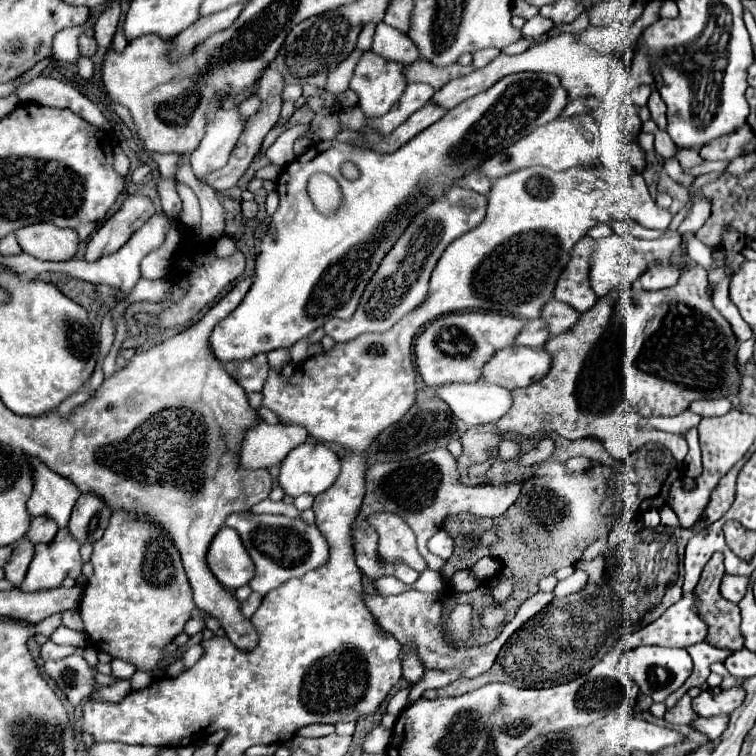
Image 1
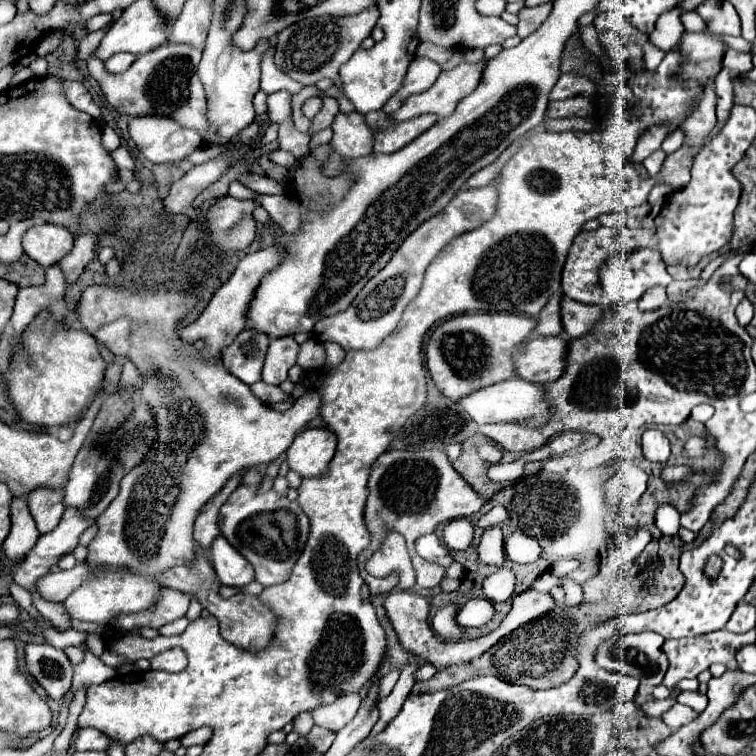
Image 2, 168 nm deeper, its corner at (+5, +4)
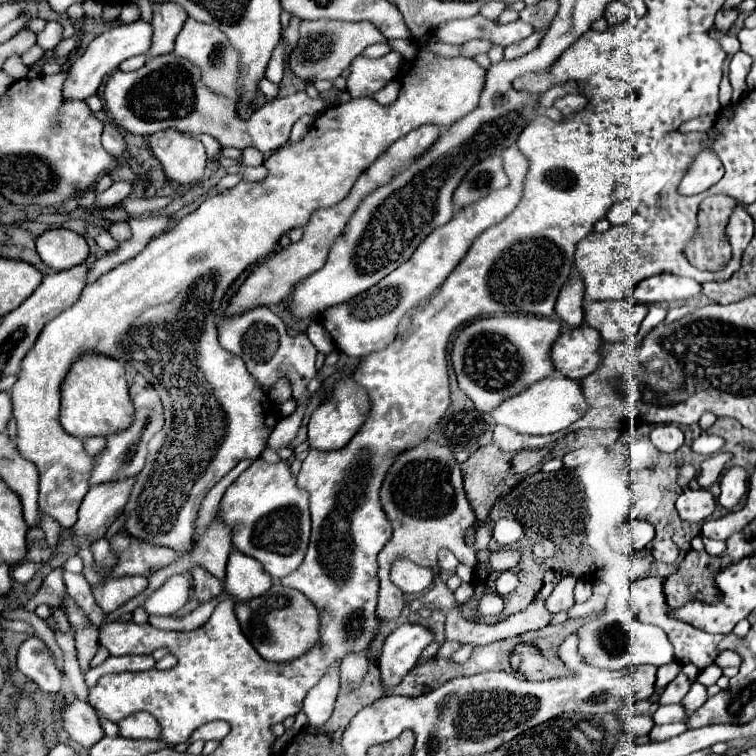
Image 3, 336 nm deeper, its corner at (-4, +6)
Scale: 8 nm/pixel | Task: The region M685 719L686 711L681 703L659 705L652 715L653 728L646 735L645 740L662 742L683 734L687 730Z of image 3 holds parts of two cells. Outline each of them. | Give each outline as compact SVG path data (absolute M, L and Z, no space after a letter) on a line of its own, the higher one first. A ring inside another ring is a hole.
M682 704L659 705L656 712L652 715L654 725L666 725L677 722L684 722L686 711Z
M684 722L671 723L666 725L653 725L649 734L646 735L645 740L662 742L669 740L679 734L686 732L687 727Z

